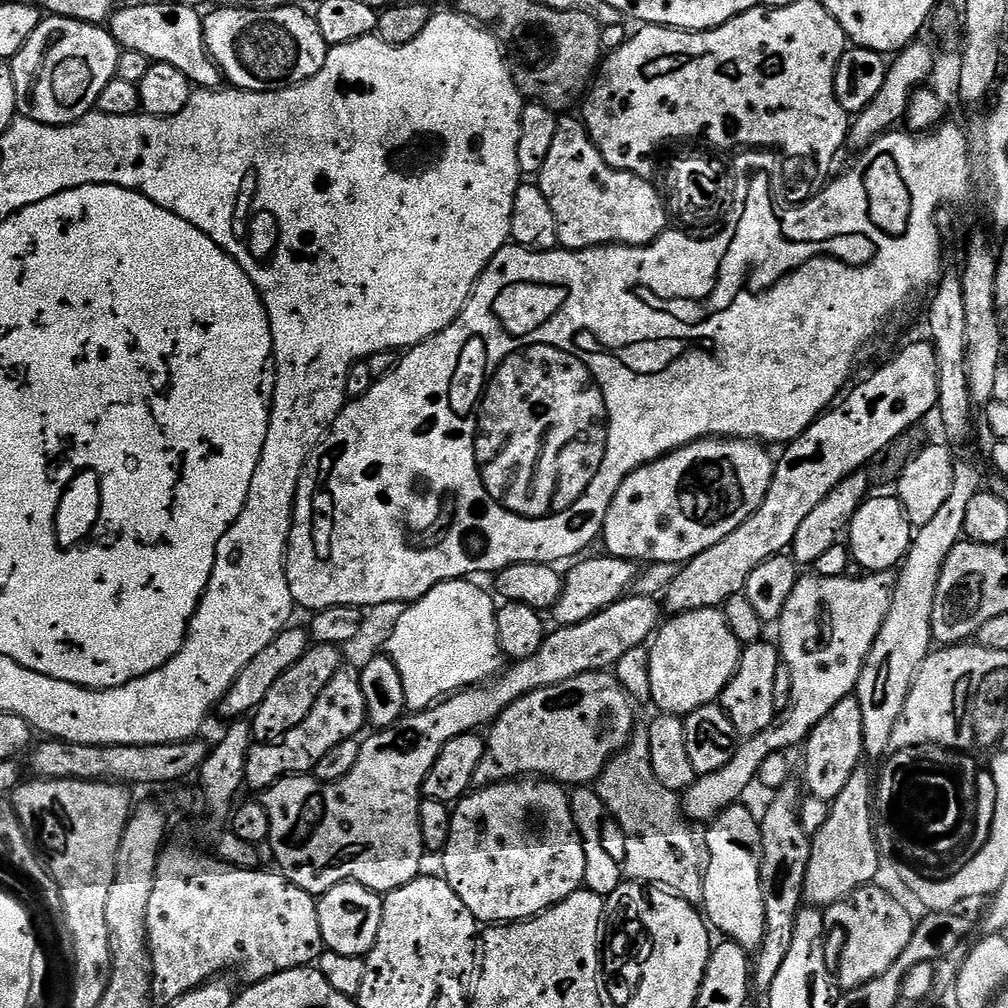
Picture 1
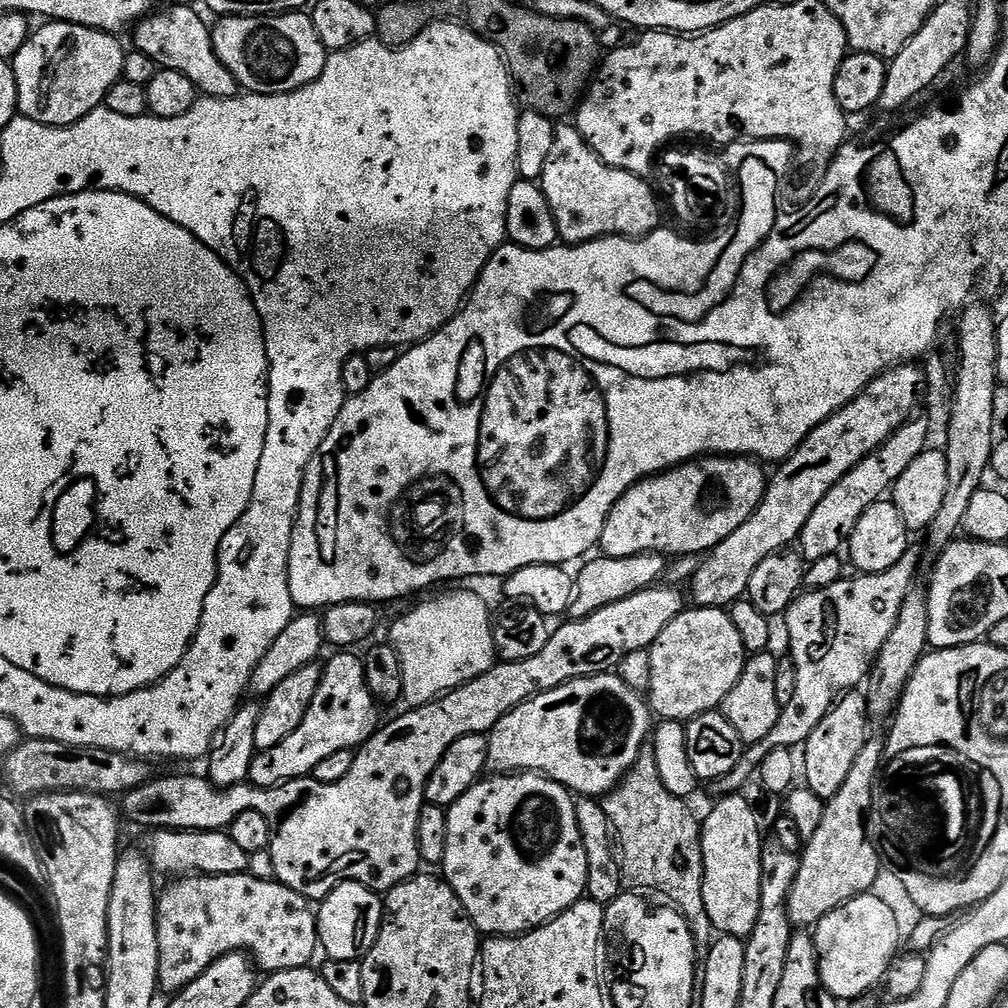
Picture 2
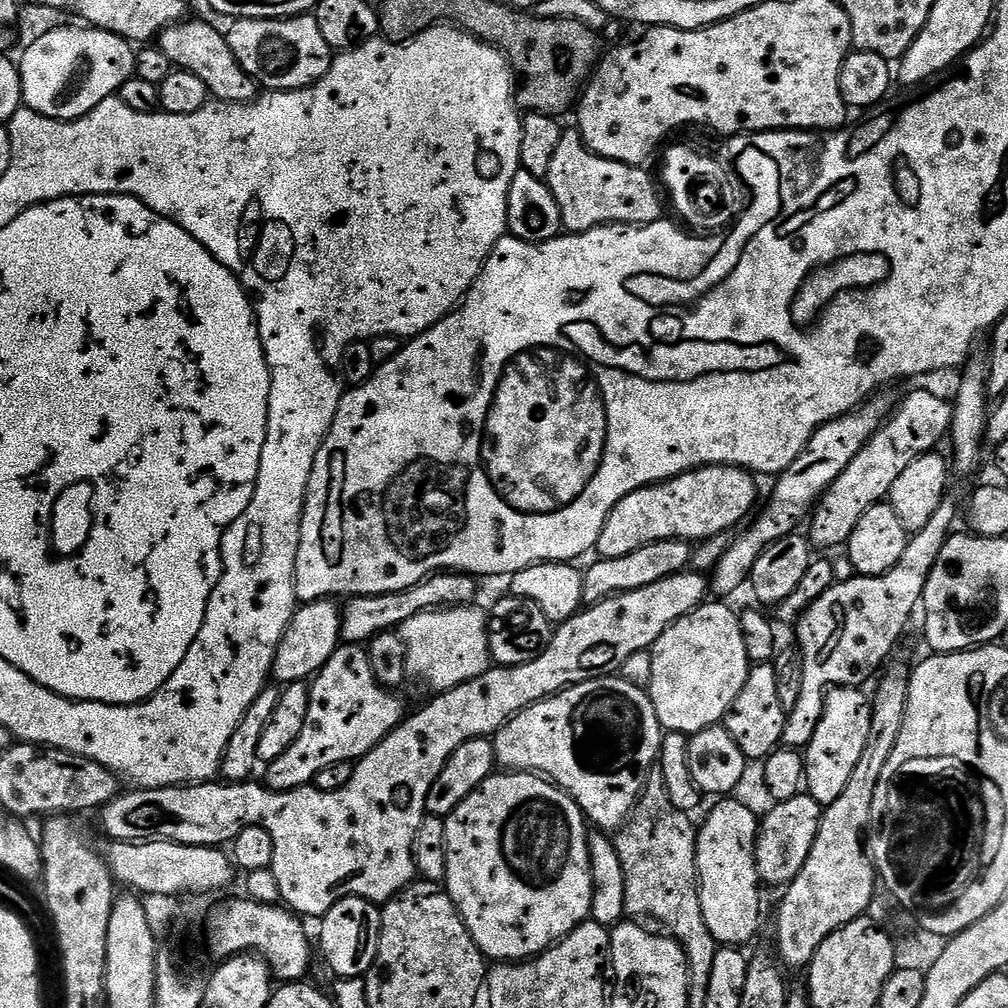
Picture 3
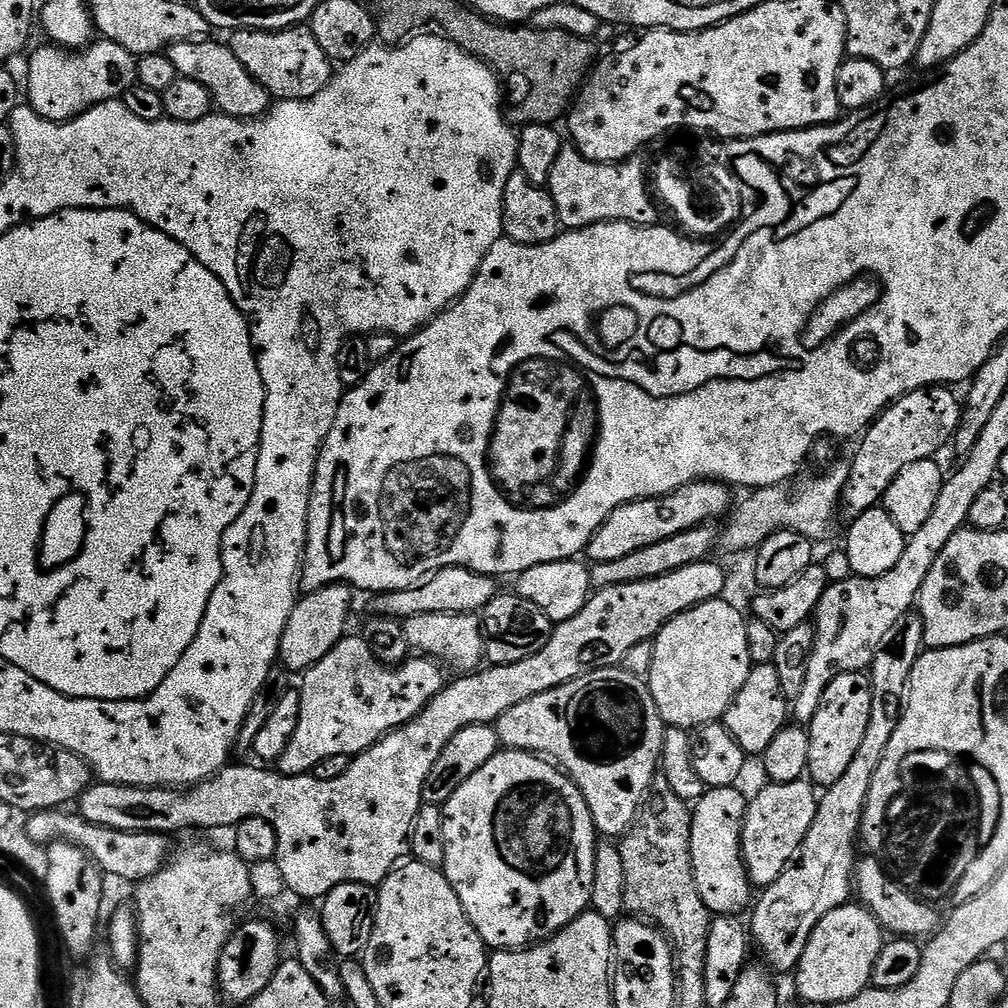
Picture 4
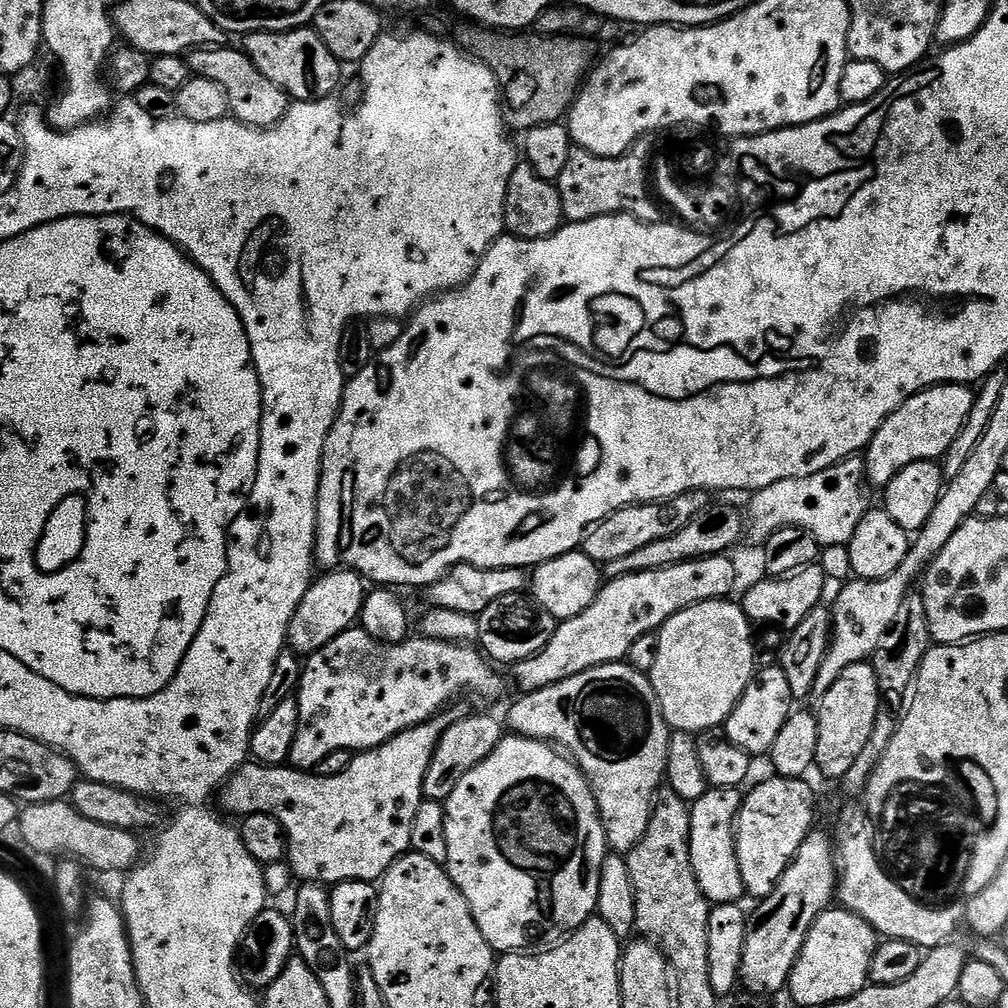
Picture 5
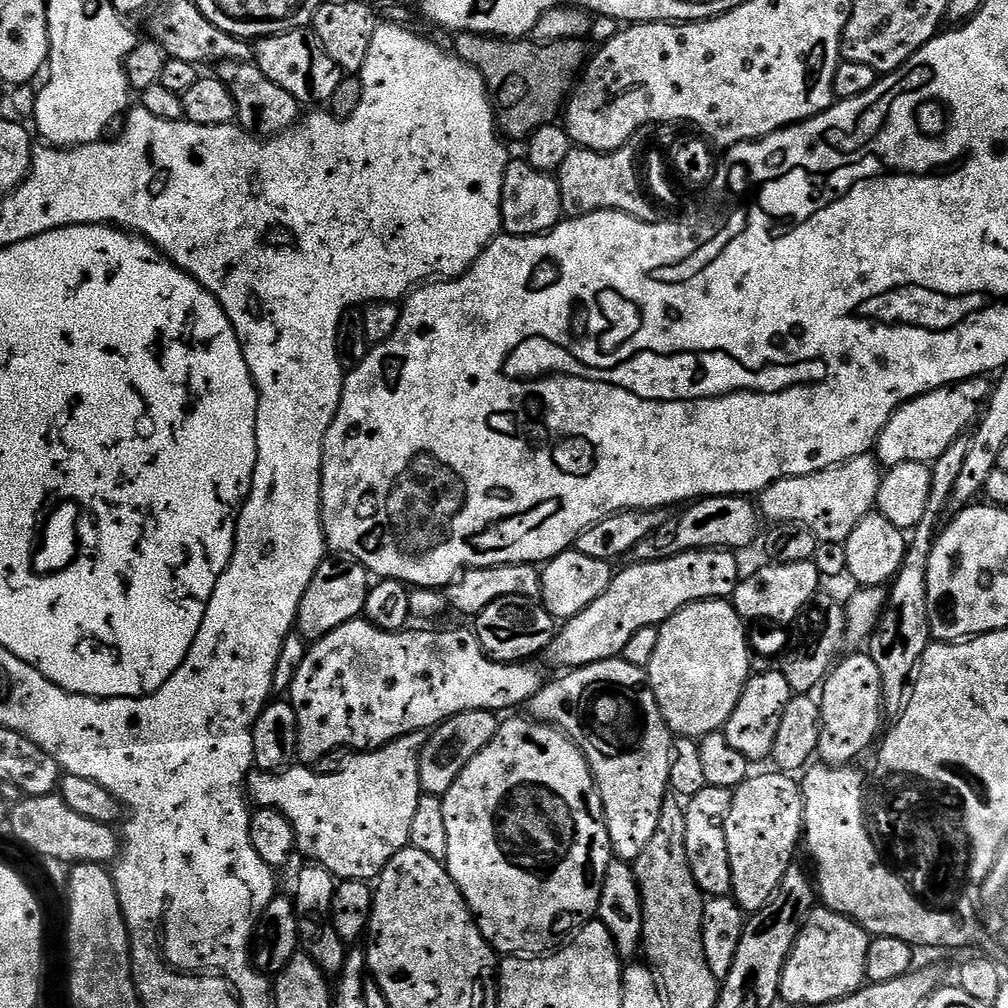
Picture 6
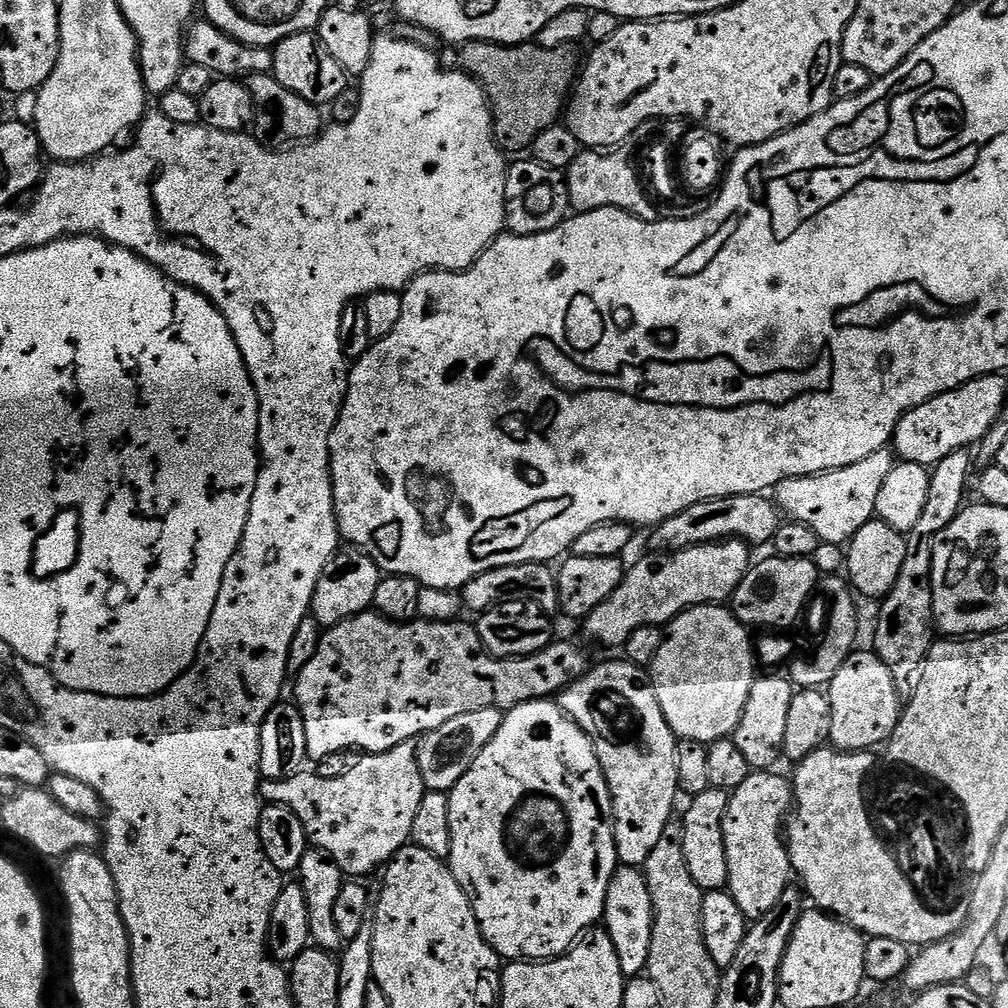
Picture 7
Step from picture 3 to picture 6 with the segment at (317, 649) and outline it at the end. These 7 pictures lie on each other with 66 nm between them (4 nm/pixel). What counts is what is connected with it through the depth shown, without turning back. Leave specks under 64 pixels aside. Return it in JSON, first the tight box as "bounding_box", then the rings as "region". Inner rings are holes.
{"bounding_box":[295,558,370,642],"region":[[[336,558],[336,561],[321,564],[314,574],[302,602],[298,606],[295,627],[305,641],[315,642],[326,634],[338,630],[346,622],[357,619],[366,606],[370,587],[370,573],[363,564],[351,558]]]}

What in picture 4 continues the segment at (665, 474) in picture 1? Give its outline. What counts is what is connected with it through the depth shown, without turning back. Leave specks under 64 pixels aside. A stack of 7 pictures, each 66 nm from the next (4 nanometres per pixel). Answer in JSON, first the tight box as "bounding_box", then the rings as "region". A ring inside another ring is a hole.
{"bounding_box":[586,480,733,564],"region":[[[698,480],[668,496],[635,500],[618,506],[592,536],[586,549],[587,559],[592,564],[614,562],[618,558],[626,558],[626,554],[634,554],[634,550],[654,546],[654,542],[662,542],[662,538],[674,538],[674,534],[682,534],[699,524],[719,521],[719,516],[727,517],[733,507],[732,492],[733,489],[723,482]]]}

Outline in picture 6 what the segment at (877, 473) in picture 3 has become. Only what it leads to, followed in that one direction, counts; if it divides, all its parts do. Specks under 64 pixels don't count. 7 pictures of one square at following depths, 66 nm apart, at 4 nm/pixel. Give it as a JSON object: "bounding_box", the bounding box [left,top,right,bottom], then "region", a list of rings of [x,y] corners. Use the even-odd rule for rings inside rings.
{"bounding_box":[876,378,993,469],"region":[[[984,378],[964,380],[961,384],[927,392],[903,404],[892,415],[890,422],[886,422],[882,434],[876,440],[876,459],[885,469],[890,469],[902,466],[902,462],[918,462],[930,466],[938,458],[942,458],[942,454],[946,454],[946,450],[950,450],[950,446],[963,437],[960,435],[964,431],[967,433],[977,423],[982,409],[992,395],[993,385],[987,384],[988,382]]]}

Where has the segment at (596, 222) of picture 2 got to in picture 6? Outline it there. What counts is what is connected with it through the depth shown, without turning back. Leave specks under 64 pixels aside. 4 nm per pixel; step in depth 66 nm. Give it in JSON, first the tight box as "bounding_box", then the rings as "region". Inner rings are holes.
{"bounding_box":[558,135,657,226],"region":[[[639,135],[632,136],[616,152],[592,152],[588,148],[573,147],[558,173],[565,217],[589,216],[592,212],[624,212],[646,226],[657,223],[656,212],[644,197],[641,173],[640,176],[636,173],[636,159],[642,156],[640,139]]]}

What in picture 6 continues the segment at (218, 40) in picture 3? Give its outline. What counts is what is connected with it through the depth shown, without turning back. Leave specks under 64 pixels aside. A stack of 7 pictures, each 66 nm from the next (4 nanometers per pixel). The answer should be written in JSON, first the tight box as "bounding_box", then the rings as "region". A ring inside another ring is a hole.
{"bounding_box":[214,61,302,138],"region":[[[222,61],[214,68],[215,79],[230,90],[236,103],[236,115],[239,127],[257,138],[275,138],[295,129],[302,116],[302,105],[293,96],[286,94],[282,86],[274,86],[266,74],[254,62]]]}

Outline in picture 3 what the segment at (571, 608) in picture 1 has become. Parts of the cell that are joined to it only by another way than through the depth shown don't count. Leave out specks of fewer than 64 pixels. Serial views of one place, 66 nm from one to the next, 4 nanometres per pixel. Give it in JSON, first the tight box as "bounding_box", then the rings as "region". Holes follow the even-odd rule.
{"bounding_box":[584,540,693,606],"region":[[[659,540],[634,550],[634,554],[622,554],[622,558],[597,559],[597,564],[590,565],[584,572],[584,604],[591,606],[619,592],[642,590],[642,586],[654,586],[654,582],[662,582],[662,578],[676,576],[688,568],[692,549],[693,545],[686,540]]]}

